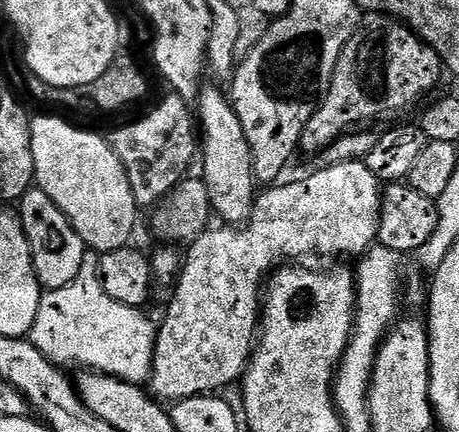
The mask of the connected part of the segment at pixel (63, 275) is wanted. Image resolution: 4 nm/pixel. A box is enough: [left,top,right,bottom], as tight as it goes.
[20,186,88,290]

